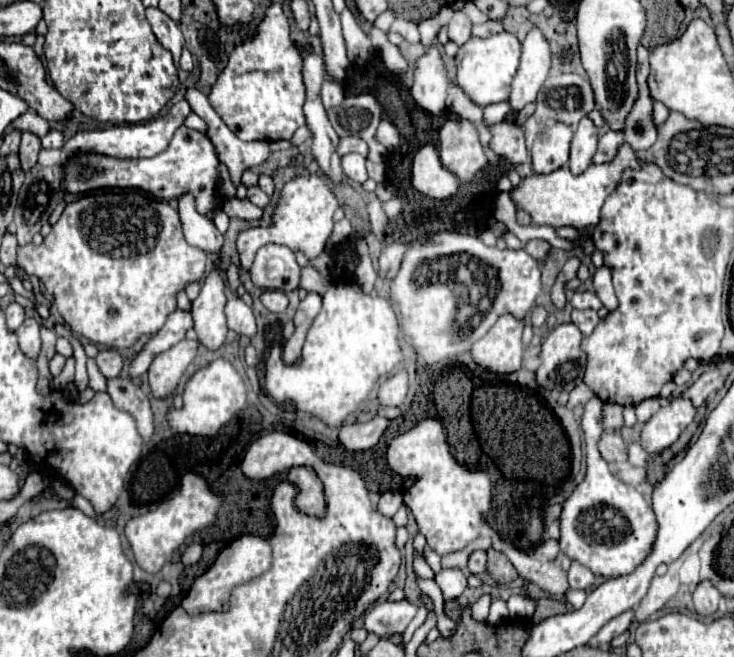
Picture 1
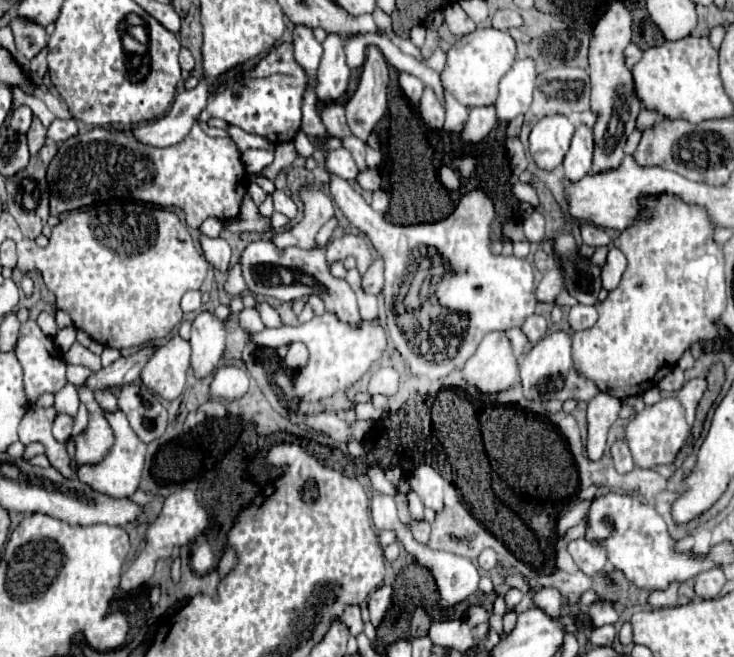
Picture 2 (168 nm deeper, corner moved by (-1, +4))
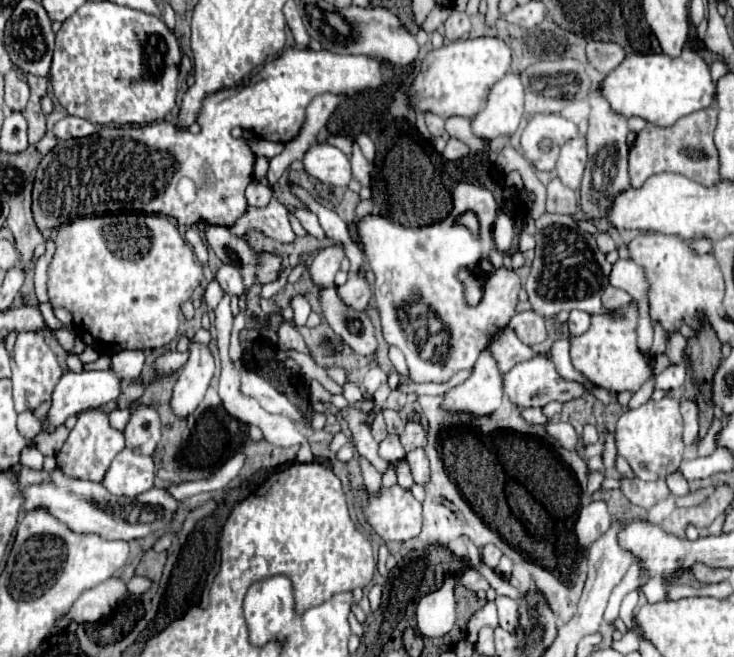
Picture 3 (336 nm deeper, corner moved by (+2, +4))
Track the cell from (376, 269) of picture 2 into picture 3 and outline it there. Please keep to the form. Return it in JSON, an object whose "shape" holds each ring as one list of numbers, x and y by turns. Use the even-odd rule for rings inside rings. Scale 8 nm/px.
{"shape":[[349,275,347,283,337,287,337,295,339,299,343,299,343,303,347,303,347,307,355,311,363,311,371,299,371,289,365,277]]}

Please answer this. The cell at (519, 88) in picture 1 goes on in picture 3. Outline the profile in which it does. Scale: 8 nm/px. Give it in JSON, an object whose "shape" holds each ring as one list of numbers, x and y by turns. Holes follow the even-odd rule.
{"shape":[[509,73,497,81,489,93,485,109,471,119,473,135,485,141,513,135,523,117,523,95,525,89,517,73]]}

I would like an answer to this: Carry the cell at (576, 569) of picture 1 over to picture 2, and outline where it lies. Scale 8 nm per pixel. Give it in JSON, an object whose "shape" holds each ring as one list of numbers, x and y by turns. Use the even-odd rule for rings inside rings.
{"shape":[[576,539,568,543,568,553,580,567,580,571,588,577,600,573,606,567,606,551,598,547,596,543,590,543,586,539]]}

